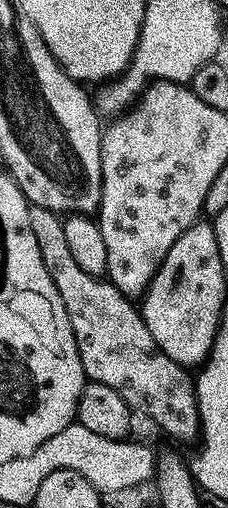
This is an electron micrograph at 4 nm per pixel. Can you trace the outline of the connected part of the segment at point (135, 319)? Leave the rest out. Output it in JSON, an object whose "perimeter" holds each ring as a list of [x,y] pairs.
{"perimeter":[[[33,205],[29,220],[44,256],[44,264],[64,300],[87,379],[120,392],[131,411],[154,410],[155,420],[172,437],[190,438],[193,434],[195,437],[201,429],[195,379],[191,375],[189,378],[186,375],[189,373],[159,348],[152,332],[148,332],[141,309],[131,299],[125,298],[113,282],[93,278],[80,268],[80,264],[76,264],[59,215]]]}

